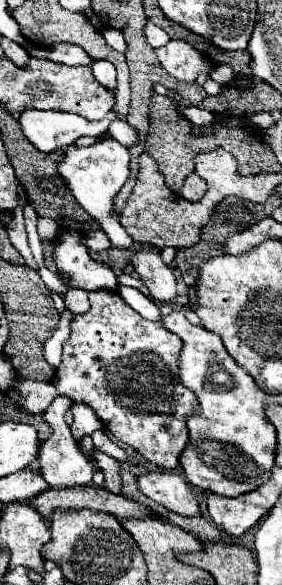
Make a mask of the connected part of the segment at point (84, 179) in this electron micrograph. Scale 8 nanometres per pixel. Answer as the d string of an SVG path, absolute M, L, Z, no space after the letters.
M111 137L97 141L91 147L73 147L71 145L65 149L65 159L59 165L59 173L67 181L77 203L91 217L95 217L101 223L101 229L107 233L109 241L119 249L131 249L133 239L127 235L127 231L123 229L119 219L115 217L115 211L111 207L115 193L129 179L129 149Z

